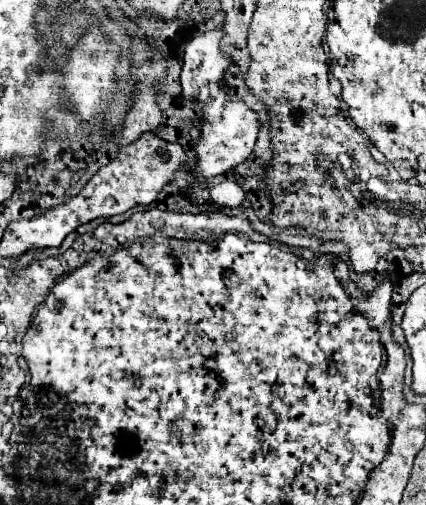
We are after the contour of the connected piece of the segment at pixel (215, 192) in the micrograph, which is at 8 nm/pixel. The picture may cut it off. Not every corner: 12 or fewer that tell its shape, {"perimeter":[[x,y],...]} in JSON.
{"perimeter":[[225,181],[211,189],[219,207],[239,207],[245,193],[237,183]]}

